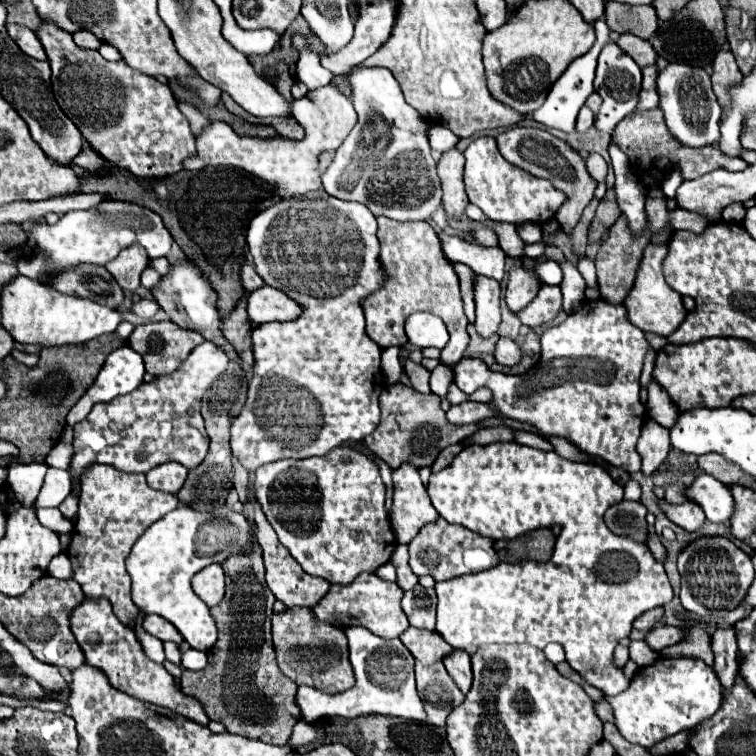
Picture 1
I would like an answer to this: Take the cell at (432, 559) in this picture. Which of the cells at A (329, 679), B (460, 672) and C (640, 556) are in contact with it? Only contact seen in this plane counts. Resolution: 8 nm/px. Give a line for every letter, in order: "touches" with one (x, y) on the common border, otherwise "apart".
A: apart
B: apart
C: touches (466, 527)

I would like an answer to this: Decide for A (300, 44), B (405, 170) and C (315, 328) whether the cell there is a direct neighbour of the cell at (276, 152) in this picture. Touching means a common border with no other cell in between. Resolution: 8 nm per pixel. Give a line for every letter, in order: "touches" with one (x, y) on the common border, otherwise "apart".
A: touches (319, 87)
B: touches (355, 122)
C: touches (301, 194)

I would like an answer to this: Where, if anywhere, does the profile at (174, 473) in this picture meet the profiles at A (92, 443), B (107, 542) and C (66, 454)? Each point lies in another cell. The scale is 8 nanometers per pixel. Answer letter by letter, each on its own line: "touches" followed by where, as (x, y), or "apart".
A: touches (168, 461)
B: touches (156, 489)
C: apart

